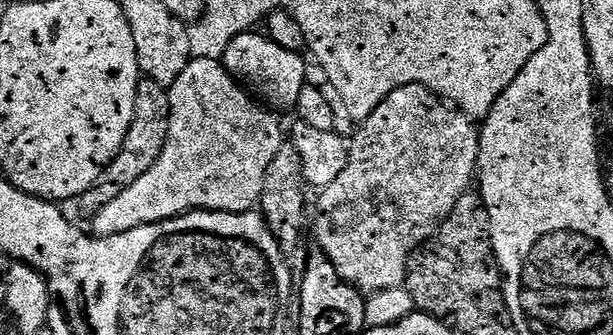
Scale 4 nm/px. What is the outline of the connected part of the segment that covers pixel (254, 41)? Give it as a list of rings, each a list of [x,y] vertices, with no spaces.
[[[260,32],[234,36],[234,40],[230,40],[230,48],[222,51],[223,64],[231,72],[232,77],[247,87],[257,99],[263,100],[277,111],[291,111],[297,105],[302,90],[309,81],[308,70],[304,67],[305,55],[282,48],[267,33],[256,33]]]

